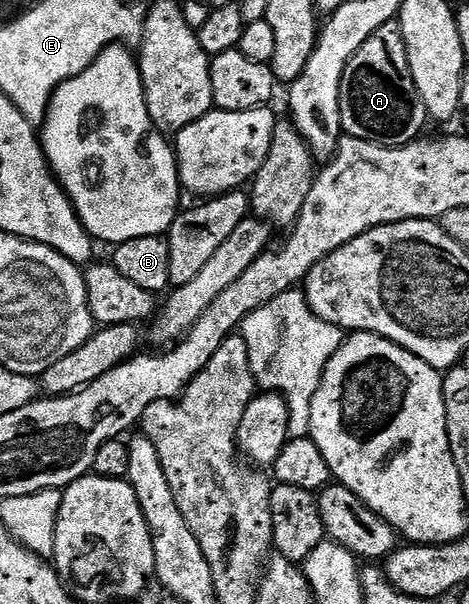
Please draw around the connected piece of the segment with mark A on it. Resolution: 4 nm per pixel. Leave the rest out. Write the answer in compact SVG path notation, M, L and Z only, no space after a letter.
M388 21L347 63L341 80L341 128L348 136L376 145L408 145L422 136L427 114L413 82L407 47L397 21Z

